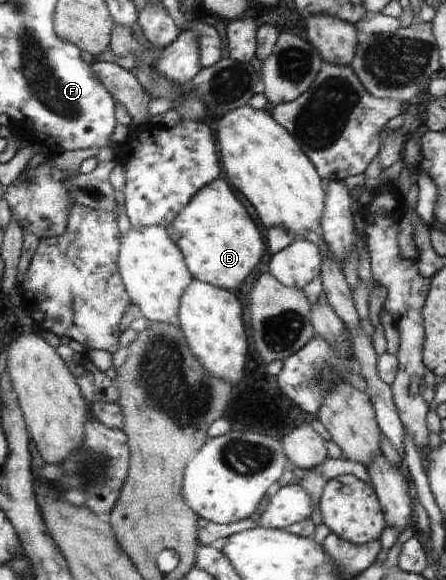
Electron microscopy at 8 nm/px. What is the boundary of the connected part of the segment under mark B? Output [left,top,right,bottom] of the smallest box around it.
[166,177,265,291]

